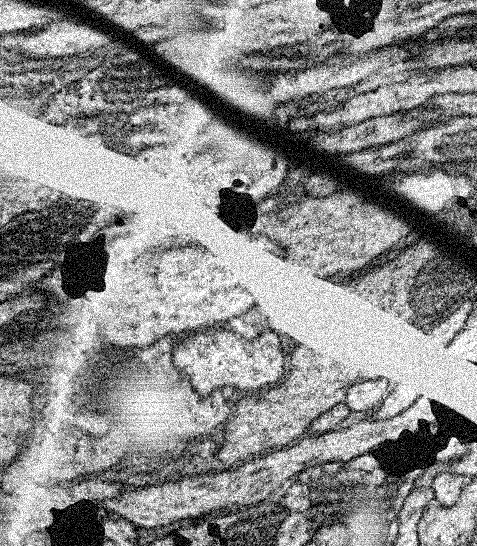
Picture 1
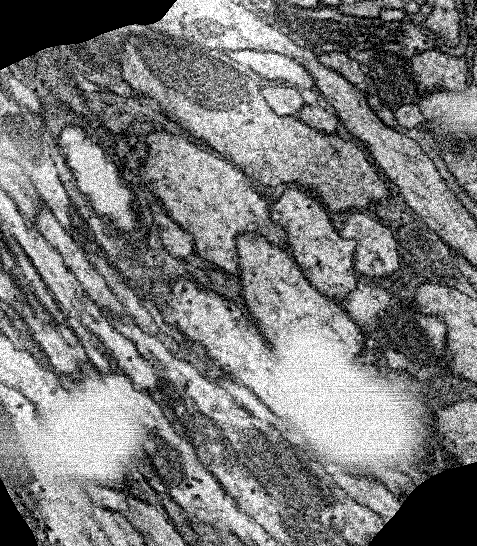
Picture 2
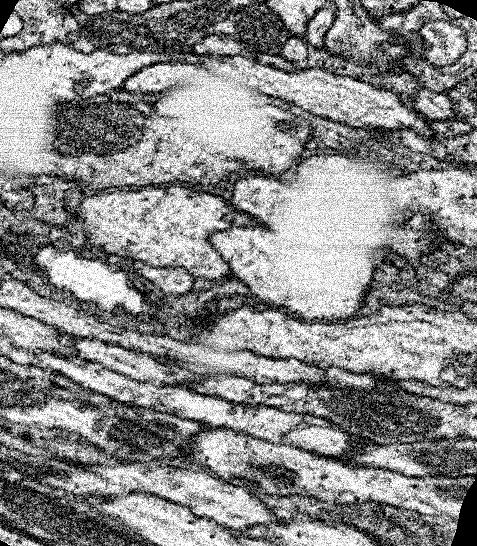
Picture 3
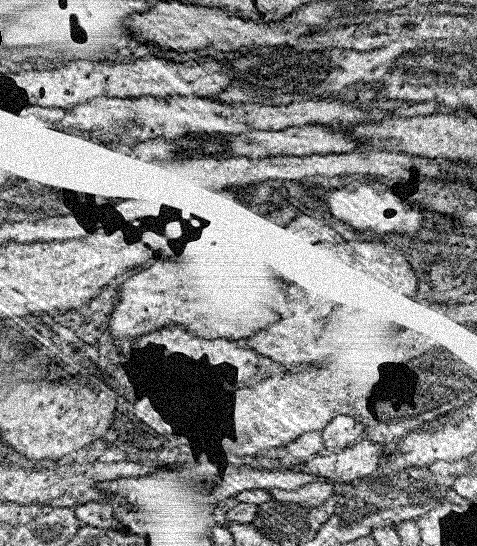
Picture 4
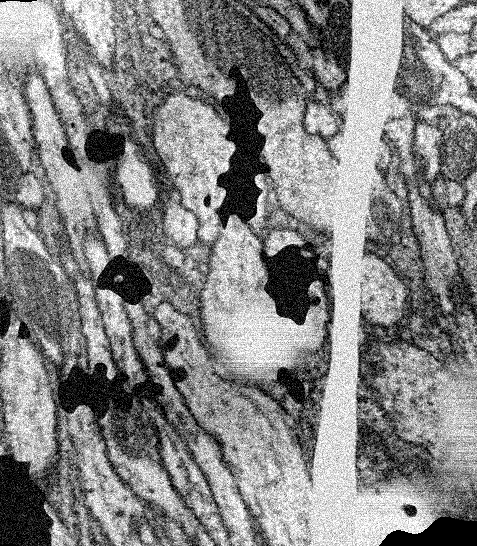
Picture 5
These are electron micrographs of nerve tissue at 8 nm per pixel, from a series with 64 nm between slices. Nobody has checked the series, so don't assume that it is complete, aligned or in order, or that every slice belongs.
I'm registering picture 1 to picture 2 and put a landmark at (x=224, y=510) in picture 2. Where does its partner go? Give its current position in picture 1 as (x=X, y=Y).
(x=55, y=112)

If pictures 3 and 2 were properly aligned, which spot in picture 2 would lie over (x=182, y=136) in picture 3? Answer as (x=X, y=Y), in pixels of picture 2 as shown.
(x=265, y=127)

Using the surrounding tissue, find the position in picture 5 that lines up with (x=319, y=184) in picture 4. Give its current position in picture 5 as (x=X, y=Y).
(x=131, y=225)

